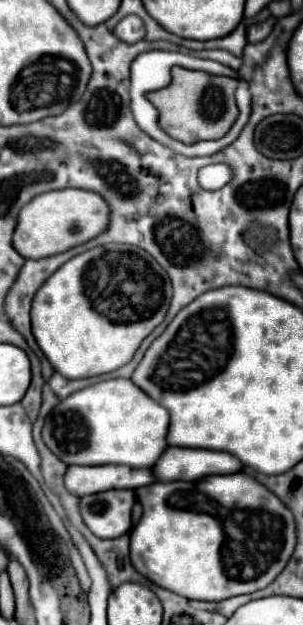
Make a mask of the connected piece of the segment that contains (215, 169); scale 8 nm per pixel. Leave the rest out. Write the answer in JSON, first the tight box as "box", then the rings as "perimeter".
{"box":[198,163,234,189],"perimeter":[[[214,163],[206,165],[198,171],[198,181],[204,189],[222,189],[226,183],[230,183],[234,177],[232,167],[226,163]]]}

